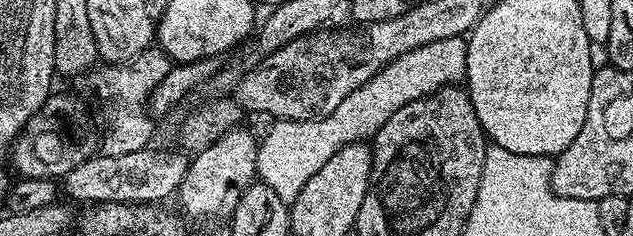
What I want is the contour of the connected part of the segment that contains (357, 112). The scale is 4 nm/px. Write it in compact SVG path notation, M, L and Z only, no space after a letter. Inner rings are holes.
M454 36L453 38L441 38L441 42L429 42L417 50L409 50L401 54L393 62L389 62L376 76L371 76L369 82L365 82L353 94L349 94L343 102L329 115L321 117L319 120L275 120L272 128L268 130L259 140L257 150L257 166L255 167L258 179L277 198L284 200L287 205L295 201L297 194L301 194L301 186L337 154L347 144L357 144L374 137L378 130L390 116L401 106L413 102L417 98L425 98L433 94L438 88L455 86L466 77L467 74L467 41L464 37Z

